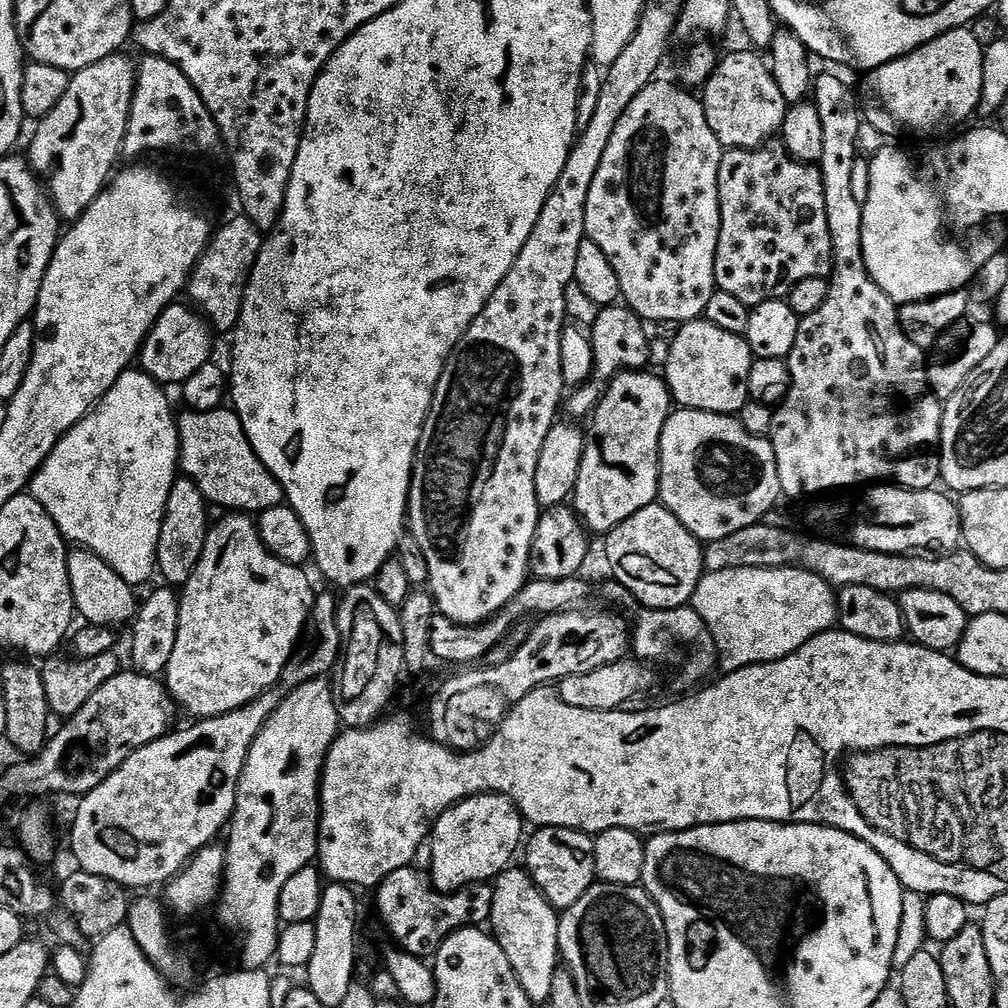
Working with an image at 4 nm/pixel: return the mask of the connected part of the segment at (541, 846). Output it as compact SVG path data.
M536 828L533 833L527 837L528 853L523 861L528 875L553 908L563 910L574 906L596 880L593 837L576 828Z

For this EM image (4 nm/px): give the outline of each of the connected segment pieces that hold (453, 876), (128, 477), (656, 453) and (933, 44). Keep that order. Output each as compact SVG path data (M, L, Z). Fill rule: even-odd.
M495 792L470 796L447 808L436 817L430 832L432 886L440 892L456 892L467 885L488 882L499 876L513 863L512 855L519 844L521 847L524 828L525 821L516 805L508 797L497 796Z
M143 370L123 372L118 378L118 382L114 382L112 389L102 399L97 400L94 407L67 434L61 436L60 441L54 446L54 450L44 459L43 464L40 465L40 469L34 473L30 481L30 495L43 506L46 514L50 514L52 521L60 527L60 533L64 535L65 541L98 554L98 558L102 558L102 562L110 565L127 584L133 586L146 583L151 578L152 572L154 576L156 547L158 546L158 538L160 537L160 530L162 528L162 518L166 510L166 502L170 498L172 484L178 479L180 429L177 417L172 417L172 408L168 405L168 396L163 391L167 392Z
M649 370L617 372L607 381L601 398L590 413L592 433L587 433L584 453L576 479L574 507L589 533L607 534L623 520L638 514L646 506L657 503L660 495L660 435L674 408L667 383Z
M965 26L962 28L951 28L948 32L944 32L941 36L938 36L926 42L920 48L915 48L910 54L906 54L898 58L897 60L891 60L886 62L881 68L869 71L868 76L861 82L860 88L858 86L858 96L862 101L862 116L868 124L876 132L881 132L884 136L904 136L909 132L912 136L928 136L931 132L936 132L939 128L948 128L951 124L960 124L963 120L968 120L972 116L972 111L975 113L980 106L980 95L982 94L982 66L984 65L984 50L985 45L980 44L978 37L972 33L971 27Z

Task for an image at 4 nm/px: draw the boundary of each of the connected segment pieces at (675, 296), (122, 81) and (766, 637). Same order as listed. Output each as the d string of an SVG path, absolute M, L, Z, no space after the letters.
M659 80L646 85L622 114L622 118L606 146L606 152L602 154L602 162L598 166L598 172L594 174L594 182L590 182L590 192L586 198L584 230L587 239L595 242L598 250L602 250L602 254L606 254L606 258L610 258L610 266L614 266L614 274L618 274L618 286L623 303L635 312L641 321L657 320L660 324L679 326L690 320L701 319L706 310L707 302L712 293L717 290L714 262L716 261L718 234L720 233L722 193L718 182L718 170L720 169L722 145L718 142L714 130L710 130L710 122L706 122L703 103L697 97L695 100L688 93L691 91L685 90L679 83L667 84L666 81Z
M124 54L107 56L94 62L94 66L86 66L80 72L71 73L68 89L66 94L62 94L58 106L54 106L54 110L50 110L50 114L39 121L41 134L48 136L48 148L44 148L42 137L34 137L32 149L26 152L27 159L33 165L60 164L61 170L72 176L68 178L75 178L82 184L107 185L117 167L116 159L122 156L124 136L128 133L128 115L132 109L132 95L136 92L137 75L137 65L131 64Z
M736 567L704 573L692 595L690 607L706 622L707 629L714 638L721 671L728 675L748 665L777 661L810 642L817 630L831 629L838 620L836 597L829 581L804 568Z

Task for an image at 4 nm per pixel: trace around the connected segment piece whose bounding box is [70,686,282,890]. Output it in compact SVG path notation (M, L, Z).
M273 687L269 688L267 692L261 693L259 697L257 697L256 700L253 700L251 703L248 703L241 708L238 708L234 710L233 712L227 712L226 714L222 714L221 716L209 716L207 718L200 718L197 719L195 722L192 722L192 725L189 726L189 728L184 728L181 730L181 732L178 732L178 730L172 730L168 733L167 736L162 737L160 740L152 741L146 746L142 746L141 749L138 749L137 752L134 752L130 754L128 758L108 778L105 779L104 782L100 786L98 786L97 789L93 790L91 793L89 793L87 796L83 797L79 801L80 809L76 812L76 817L72 820L72 830L70 832L70 848L72 850L72 854L77 862L75 864L81 871L84 871L88 874L94 874L96 876L100 876L102 878L106 879L112 879L114 882L121 884L124 886L124 888L128 890L133 890L133 888L144 888L140 890L148 890L148 887L151 886L151 884L160 884L159 886L167 885L168 881L172 879L173 876L177 876L180 871L184 869L184 865L188 863L189 860L192 859L193 856L196 855L197 852L200 851L201 848L207 848L209 845L213 843L212 840L215 838L216 835L223 833L225 829L229 827L231 818L232 818L232 811L236 808L236 787L238 786L238 782L240 781L240 775L242 774L242 770L244 769L244 763L246 762L246 758L248 757L248 751L250 750L250 746L254 742L254 738L256 735L260 732L260 727L264 725L265 722L268 721L269 716L272 715L272 711L277 708L277 706L280 704L282 699L282 692L279 692L279 687Z

